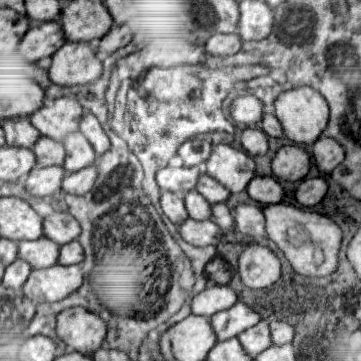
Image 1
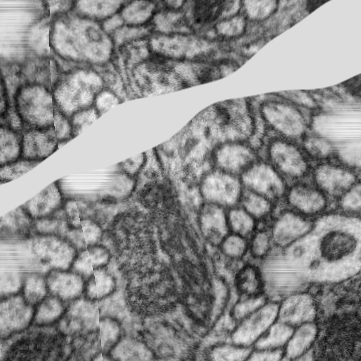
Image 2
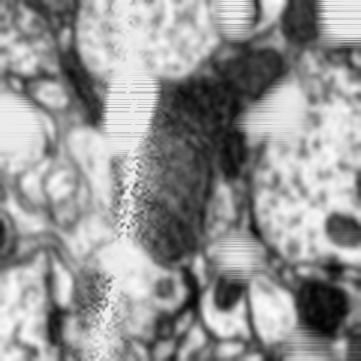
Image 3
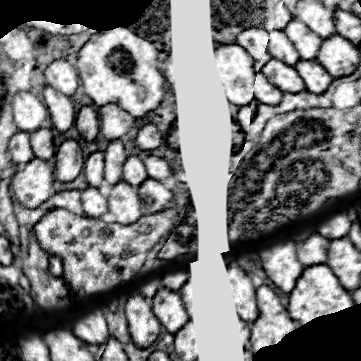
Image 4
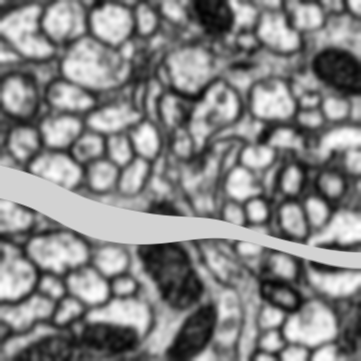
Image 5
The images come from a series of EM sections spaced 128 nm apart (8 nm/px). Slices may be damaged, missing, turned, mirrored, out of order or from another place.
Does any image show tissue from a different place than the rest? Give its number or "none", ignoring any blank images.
3

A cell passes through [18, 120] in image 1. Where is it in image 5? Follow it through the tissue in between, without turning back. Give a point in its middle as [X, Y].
[60, 132]

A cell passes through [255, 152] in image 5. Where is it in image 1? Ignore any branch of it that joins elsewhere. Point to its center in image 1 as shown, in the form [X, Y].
[194, 152]

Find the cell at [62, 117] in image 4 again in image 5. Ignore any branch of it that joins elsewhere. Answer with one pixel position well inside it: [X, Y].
[342, 141]

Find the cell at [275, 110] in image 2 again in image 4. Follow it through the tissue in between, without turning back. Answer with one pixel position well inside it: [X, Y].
[33, 184]

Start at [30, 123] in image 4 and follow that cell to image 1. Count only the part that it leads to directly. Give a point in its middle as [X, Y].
[328, 153]

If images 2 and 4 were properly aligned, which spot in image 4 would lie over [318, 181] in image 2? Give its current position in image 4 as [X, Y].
[71, 134]

